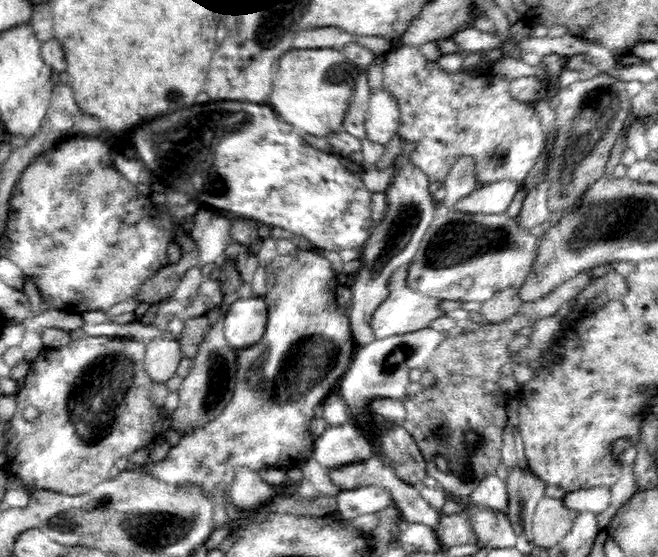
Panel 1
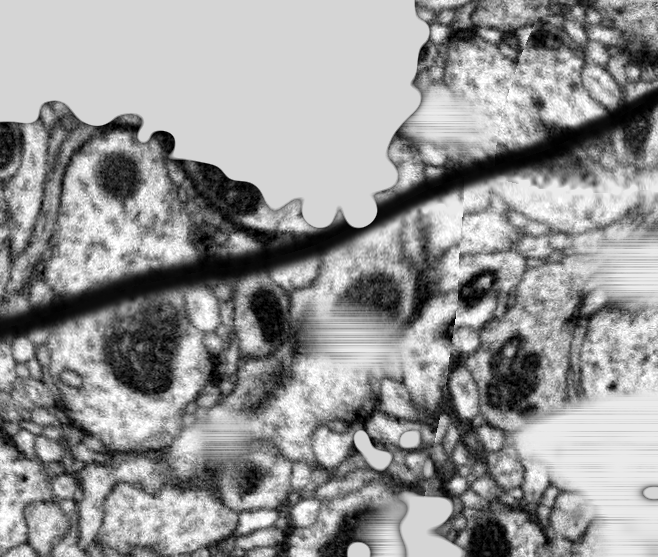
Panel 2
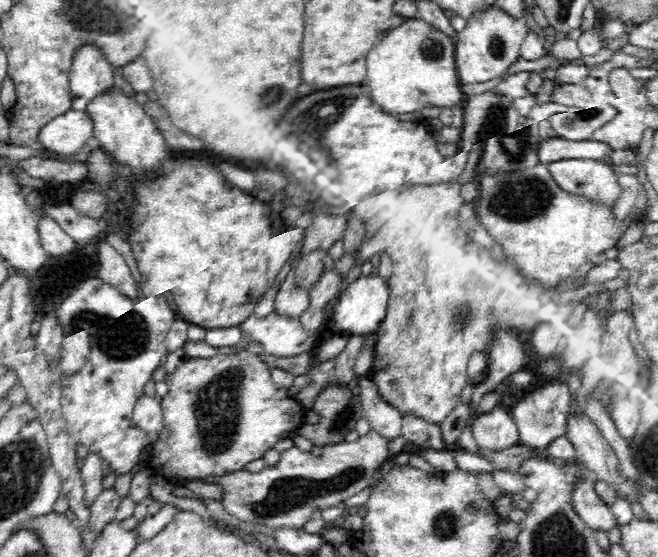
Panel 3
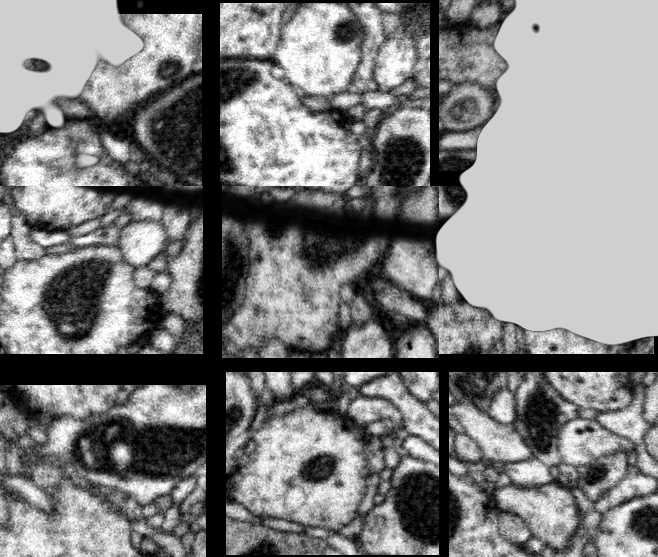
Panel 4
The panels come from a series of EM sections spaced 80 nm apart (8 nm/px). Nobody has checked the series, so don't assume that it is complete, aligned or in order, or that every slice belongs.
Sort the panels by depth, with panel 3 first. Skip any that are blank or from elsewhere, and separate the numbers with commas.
3, 4, 1, 2

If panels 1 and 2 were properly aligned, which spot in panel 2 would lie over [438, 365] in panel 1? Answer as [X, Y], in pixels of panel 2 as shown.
[524, 291]

